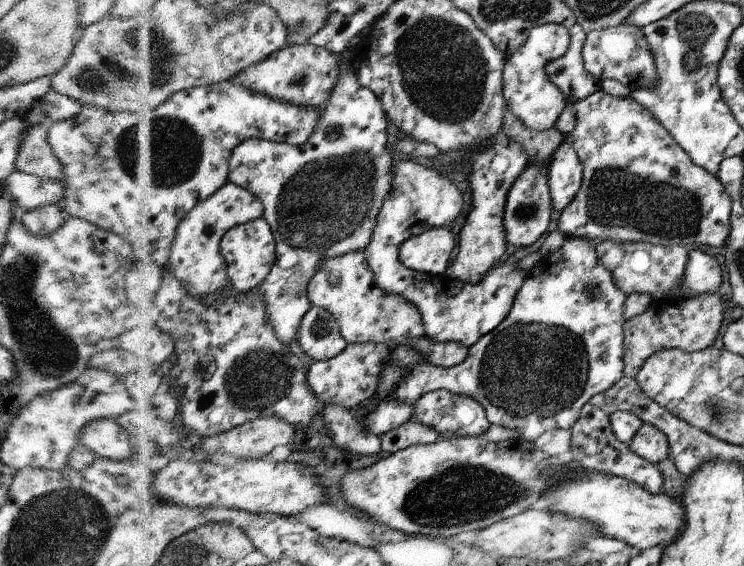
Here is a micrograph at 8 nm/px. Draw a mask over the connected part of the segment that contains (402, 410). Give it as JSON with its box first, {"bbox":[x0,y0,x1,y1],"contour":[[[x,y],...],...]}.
{"bbox":[365,399,415,437],"contour":[[[396,399],[384,401],[375,411],[370,412],[365,422],[367,429],[383,437],[388,431],[411,420],[415,404],[401,403]]]}

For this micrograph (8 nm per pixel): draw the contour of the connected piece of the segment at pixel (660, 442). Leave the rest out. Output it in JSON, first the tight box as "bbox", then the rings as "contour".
{"bbox":[628,423,670,463],"contour":[[[644,423],[628,445],[637,455],[651,463],[657,463],[668,456],[670,441],[655,425]]]}

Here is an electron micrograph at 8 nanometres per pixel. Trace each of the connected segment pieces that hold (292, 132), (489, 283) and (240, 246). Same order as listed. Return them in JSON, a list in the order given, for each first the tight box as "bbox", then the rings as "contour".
[{"bbox":[47,80,321,268],"contour":[[[232,80],[210,86],[196,87],[188,91],[177,92],[167,103],[164,103],[162,107],[158,107],[156,112],[122,111],[113,113],[108,112],[102,107],[98,108],[83,105],[78,116],[68,120],[48,123],[49,131],[47,132],[47,141],[51,146],[53,153],[56,155],[56,158],[60,161],[63,173],[65,174],[65,192],[62,202],[67,215],[79,219],[86,219],[104,230],[112,231],[114,234],[123,236],[133,248],[134,261],[155,260],[161,267],[168,268],[171,262],[172,251],[175,248],[175,240],[179,234],[179,228],[183,224],[183,220],[195,210],[197,204],[208,200],[228,184],[228,181],[231,180],[232,157],[235,154],[235,150],[242,143],[246,143],[247,140],[252,139],[268,139],[293,145],[305,145],[311,139],[316,127],[319,125],[320,117],[321,108],[309,109],[306,107],[299,107],[288,101],[278,101],[271,96],[246,88],[244,85],[237,85]]]},{"bbox":[365,158,529,349],"contour":[[[401,158],[398,165],[393,165],[393,175],[395,178],[392,182],[391,194],[380,215],[375,239],[365,252],[371,262],[371,267],[376,273],[380,286],[384,288],[387,294],[392,293],[393,295],[406,297],[412,304],[415,304],[415,307],[421,312],[422,328],[424,328],[427,337],[440,342],[465,342],[470,349],[473,344],[478,343],[489,332],[494,331],[511,314],[511,308],[514,306],[515,300],[529,273],[518,265],[504,263],[500,266],[492,267],[491,271],[482,276],[479,282],[472,284],[452,278],[446,274],[432,276],[428,273],[406,268],[399,261],[400,246],[410,239],[412,235],[419,232],[429,231],[436,227],[452,228],[454,225],[459,224],[465,214],[462,207],[464,197],[463,192],[460,192],[452,182],[449,182],[446,177],[434,171],[432,165],[424,164],[423,162]]]},{"bbox":[222,216,279,293],"contour":[[[265,216],[234,227],[223,238],[222,247],[223,255],[229,264],[229,277],[235,290],[240,293],[248,293],[260,288],[261,284],[271,275],[272,269],[279,260],[275,232]]]}]

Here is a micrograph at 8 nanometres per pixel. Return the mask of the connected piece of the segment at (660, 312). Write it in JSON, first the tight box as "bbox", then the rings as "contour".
{"bbox":[625,293,724,377],"contour":[[[704,293],[690,298],[666,298],[652,302],[644,314],[626,322],[625,374],[635,377],[642,370],[648,358],[662,349],[681,348],[686,352],[703,351],[714,344],[724,322],[720,293]]]}

